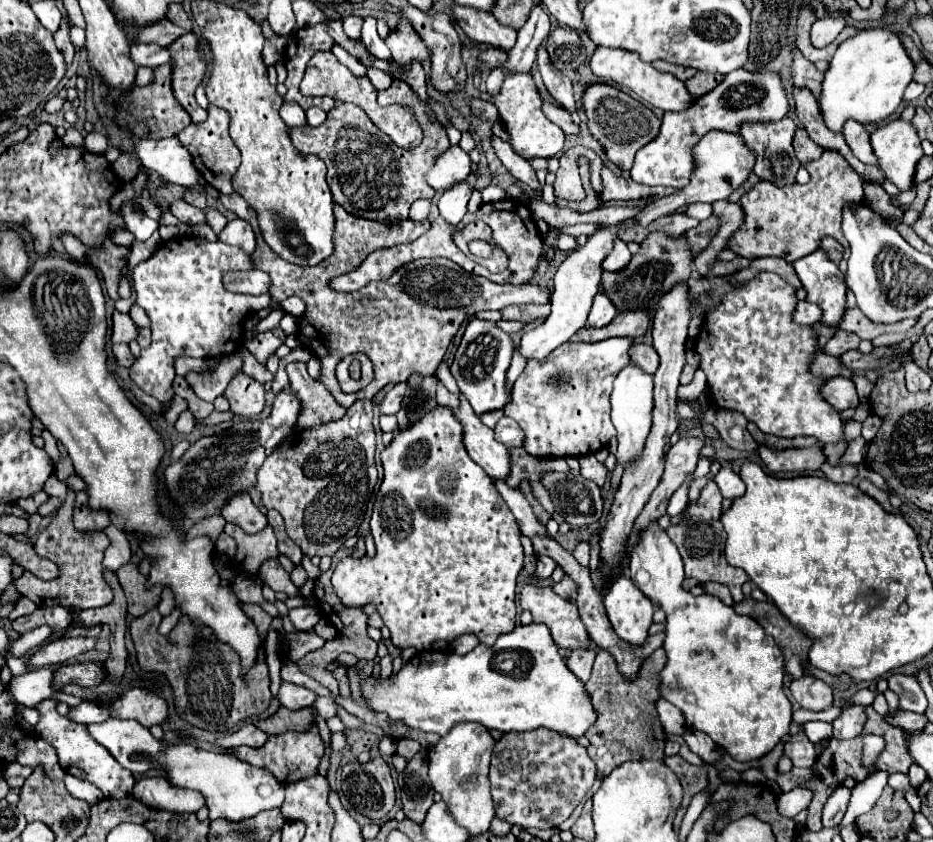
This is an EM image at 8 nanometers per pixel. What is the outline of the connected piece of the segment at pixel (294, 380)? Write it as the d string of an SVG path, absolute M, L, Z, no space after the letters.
M289 363L287 375L289 387L293 389L293 393L297 393L297 397L301 397L303 403L299 413L299 427L317 429L317 425L337 421L345 415L345 409L337 405L325 385L309 377L307 363Z

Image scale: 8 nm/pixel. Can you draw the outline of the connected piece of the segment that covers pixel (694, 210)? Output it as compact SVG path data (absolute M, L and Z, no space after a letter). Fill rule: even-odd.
M697 203L697 205L689 205L689 207L687 207L687 213L689 213L691 217L703 221L703 219L707 219L713 211L711 211L711 205L709 205L709 203Z

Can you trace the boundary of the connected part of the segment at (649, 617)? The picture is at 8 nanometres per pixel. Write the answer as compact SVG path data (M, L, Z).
M621 575L605 593L605 609L619 637L633 647L643 647L653 623L655 605L633 585L629 577Z

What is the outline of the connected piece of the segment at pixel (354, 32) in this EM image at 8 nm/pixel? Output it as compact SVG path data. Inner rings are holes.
M359 15L343 17L343 29L351 39L355 39L355 41L361 39L361 27L363 27L363 17L359 17Z

